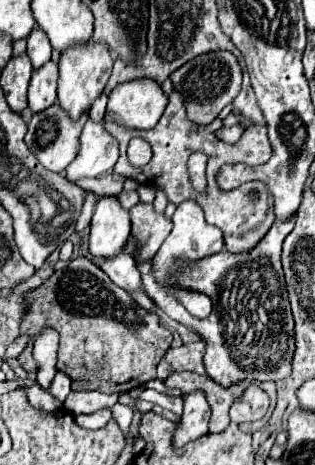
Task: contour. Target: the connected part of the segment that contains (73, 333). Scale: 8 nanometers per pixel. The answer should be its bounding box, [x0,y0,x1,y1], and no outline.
[22,258,172,394]

